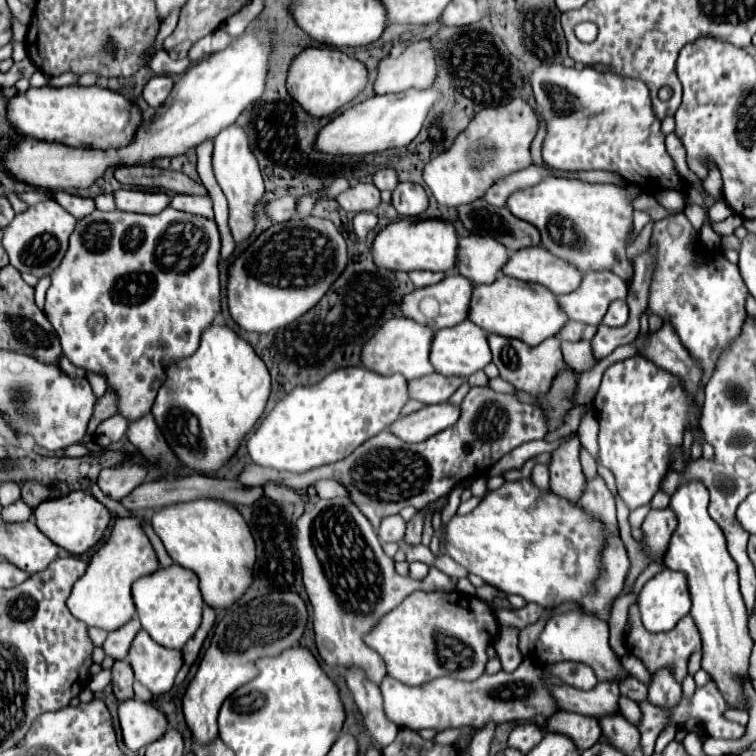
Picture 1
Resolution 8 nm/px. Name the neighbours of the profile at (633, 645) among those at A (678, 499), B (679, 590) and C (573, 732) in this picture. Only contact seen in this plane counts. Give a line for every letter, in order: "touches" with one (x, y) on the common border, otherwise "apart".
A: touches (697, 630)
B: touches (652, 631)
C: apart

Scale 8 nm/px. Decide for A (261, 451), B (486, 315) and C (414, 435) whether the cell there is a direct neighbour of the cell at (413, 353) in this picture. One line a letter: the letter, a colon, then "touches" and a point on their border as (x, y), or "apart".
A: touches (384, 375)
B: apart
C: apart

